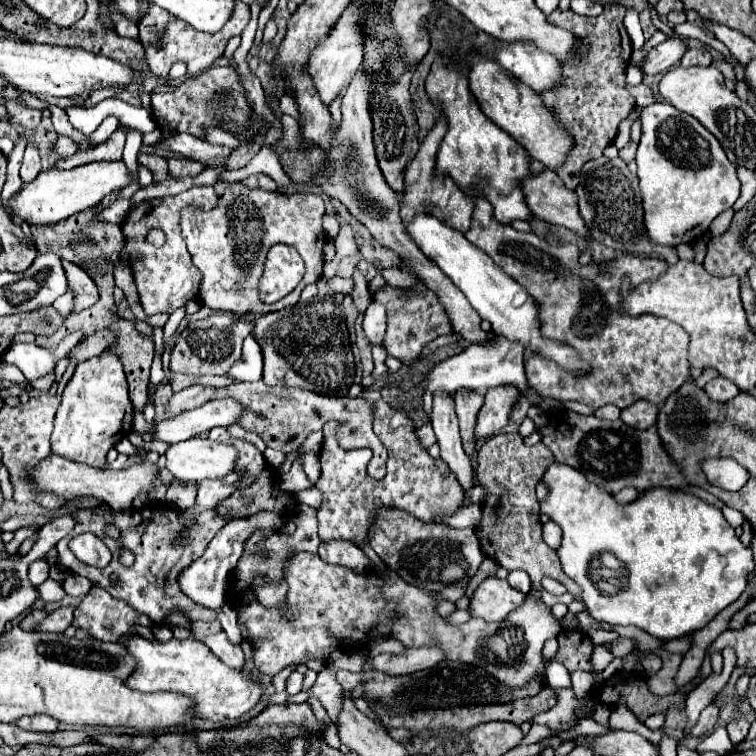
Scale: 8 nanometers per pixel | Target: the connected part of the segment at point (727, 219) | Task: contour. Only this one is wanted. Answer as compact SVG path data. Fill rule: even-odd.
M727 210L725 214L721 214L721 216L717 216L715 220L713 220L713 224L711 224L711 228L709 228L709 234L711 236L719 236L719 234L723 234L727 228L729 228L729 224L731 224L731 218L733 218L733 210Z

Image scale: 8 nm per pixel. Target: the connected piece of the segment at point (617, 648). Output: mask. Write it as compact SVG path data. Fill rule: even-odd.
M617 638L611 644L607 644L607 648L613 652L613 656L627 656L635 648L635 642L629 638Z

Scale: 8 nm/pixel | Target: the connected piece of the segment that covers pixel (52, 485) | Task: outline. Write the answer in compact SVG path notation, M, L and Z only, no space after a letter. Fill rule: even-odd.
M49 456L45 462L41 462L35 472L31 472L31 480L39 490L49 490L53 494L61 494L63 498L71 500L77 496L95 496L99 500L103 500L105 504L109 504L113 510L123 510L129 508L131 502L143 494L149 492L155 484L155 478L161 474L159 464L151 464L151 462L139 462L139 464L131 464L129 468L123 470L103 470L103 468L93 468L93 466L85 466L85 464L77 464L73 460L61 458L61 456Z

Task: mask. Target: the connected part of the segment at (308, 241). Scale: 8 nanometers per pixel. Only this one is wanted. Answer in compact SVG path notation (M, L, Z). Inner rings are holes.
M233 184L219 198L217 208L209 212L187 214L183 212L181 232L187 242L187 250L193 264L203 274L199 298L211 310L225 310L233 314L267 314L299 302L301 290L317 282L323 274L323 246L327 242L321 220L325 216L325 206L317 194L271 194L259 188L247 188L243 184ZM275 244L293 246L305 262L305 276L299 286L279 302L265 304L259 300L257 284L263 274L265 254Z

